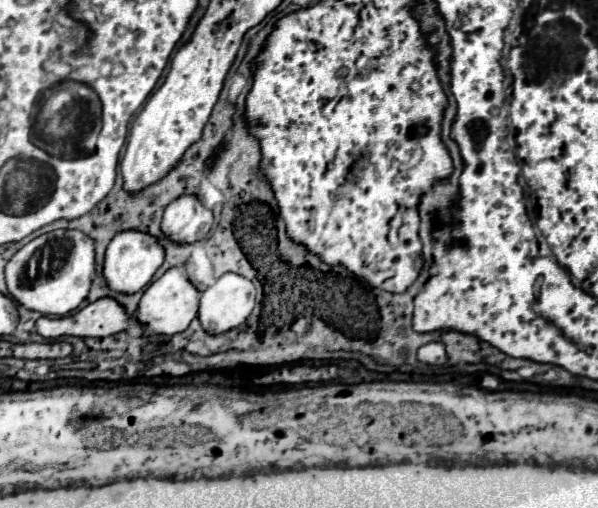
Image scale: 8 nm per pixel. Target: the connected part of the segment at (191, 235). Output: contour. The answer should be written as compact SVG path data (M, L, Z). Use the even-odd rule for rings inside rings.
M182 195L166 207L162 231L178 243L192 243L206 237L212 221L212 211L196 195Z

